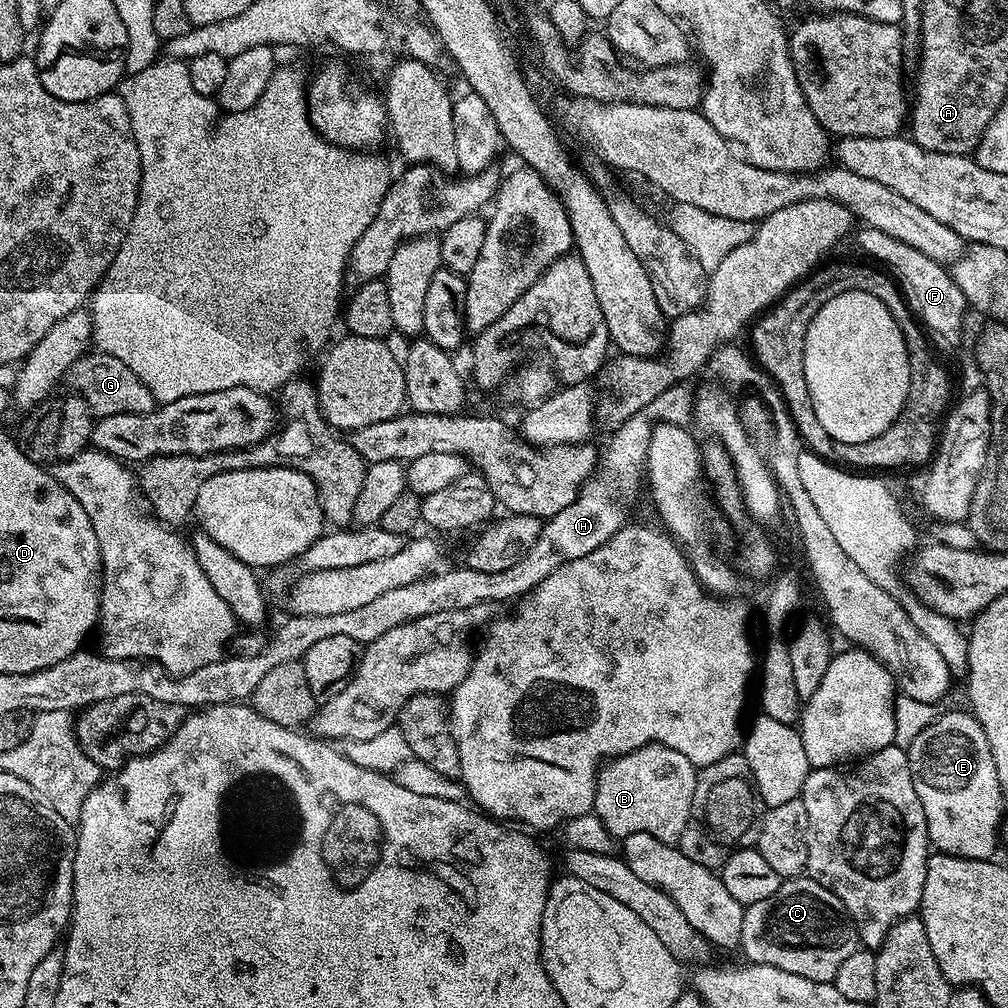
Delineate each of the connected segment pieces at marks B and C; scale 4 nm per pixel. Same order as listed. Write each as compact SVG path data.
M647 744L605 763L596 774L594 814L614 838L654 834L667 844L679 845L692 813L697 765L664 744Z
M801 874L785 879L780 888L770 894L770 898L762 898L762 902L754 902L745 907L739 951L745 952L748 955L745 957L753 964L774 966L778 970L786 970L786 974L810 978L810 982L815 984L830 984L835 981L842 961L858 951L858 933L856 923L844 903L809 875Z

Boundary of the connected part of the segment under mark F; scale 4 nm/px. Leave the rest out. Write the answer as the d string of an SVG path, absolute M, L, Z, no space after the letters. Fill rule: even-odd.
M867 226L861 229L861 250L866 255L873 256L877 265L890 270L891 275L898 278L899 283L903 285L902 293L909 310L934 337L935 347L958 347L960 339L964 336L964 315L969 315L970 309L968 299L964 297L962 290L958 290L958 282L954 282L951 271L945 265L922 254L922 250L916 250L914 246L908 246L906 242L892 238L882 230L874 230Z

